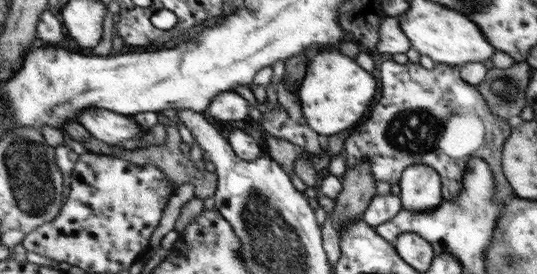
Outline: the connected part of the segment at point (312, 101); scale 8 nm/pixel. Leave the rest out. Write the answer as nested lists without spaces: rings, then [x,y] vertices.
[[[323,49],[317,53],[319,55],[315,55],[307,67],[307,75],[301,83],[299,97],[307,125],[325,139],[343,129],[351,129],[351,125],[363,117],[363,113],[375,97],[377,81],[353,59],[341,55],[338,50],[331,49],[327,53],[327,50]]]

